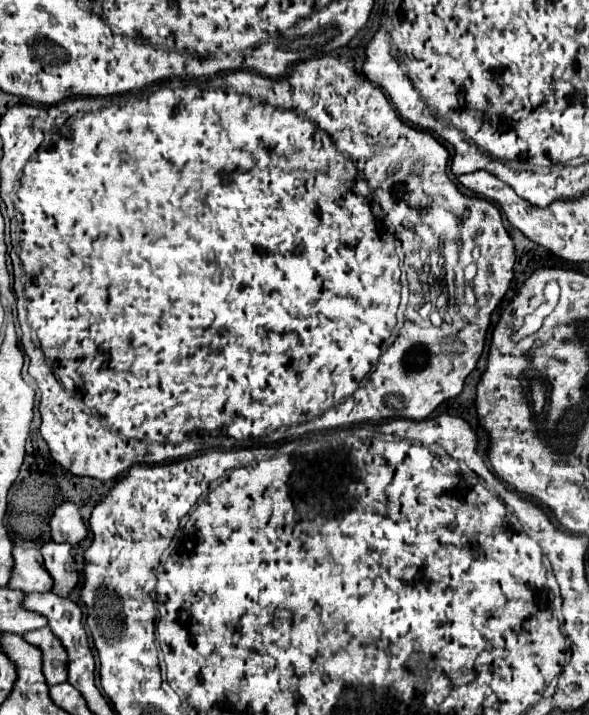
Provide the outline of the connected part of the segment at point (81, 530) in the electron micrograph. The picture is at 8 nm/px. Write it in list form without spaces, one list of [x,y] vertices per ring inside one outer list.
[[[64,502],[54,510],[54,516],[50,520],[50,530],[56,542],[68,542],[68,544],[78,544],[88,536],[88,528],[78,508],[72,502]]]

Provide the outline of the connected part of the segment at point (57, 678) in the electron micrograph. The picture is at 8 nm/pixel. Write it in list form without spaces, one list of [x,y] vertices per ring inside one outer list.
[[[40,628],[24,634],[24,640],[38,646],[44,654],[44,676],[48,684],[60,684],[68,680],[68,652],[50,628]]]

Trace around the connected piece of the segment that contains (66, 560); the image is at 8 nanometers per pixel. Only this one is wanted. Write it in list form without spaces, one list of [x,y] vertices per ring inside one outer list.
[[[48,542],[40,550],[44,556],[44,566],[54,578],[52,592],[62,598],[68,598],[80,582],[80,572],[76,570],[76,560],[72,558],[70,550],[72,546],[56,544],[56,542]]]

